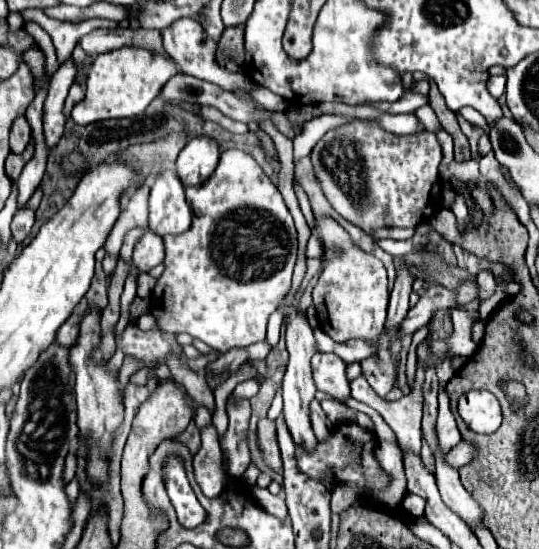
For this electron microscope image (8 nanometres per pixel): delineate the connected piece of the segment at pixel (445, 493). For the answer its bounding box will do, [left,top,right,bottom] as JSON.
[434,444,484,522]

